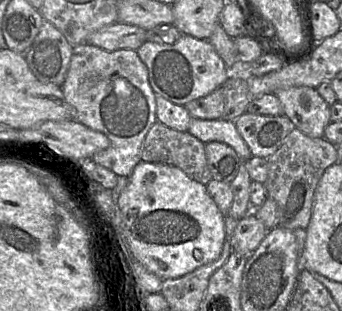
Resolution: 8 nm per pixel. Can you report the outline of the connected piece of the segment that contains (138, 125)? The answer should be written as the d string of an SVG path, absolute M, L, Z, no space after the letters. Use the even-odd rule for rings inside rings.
M88 43L74 45L66 78L60 87L66 102L75 111L73 120L103 133L110 141L109 147L93 155L91 160L117 176L129 177L135 166L142 161L145 136L157 121L156 94L149 83L148 69L137 52L131 49L108 51Z

